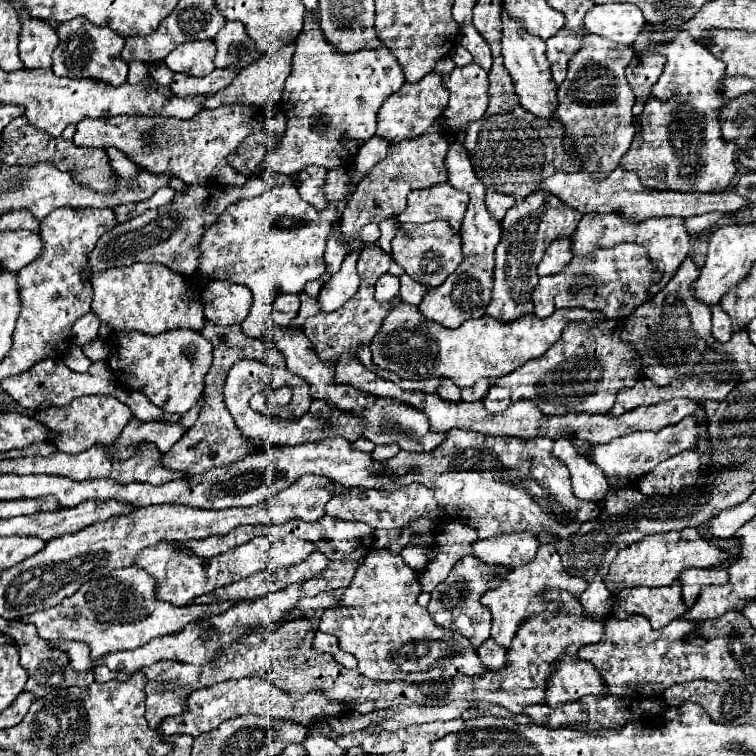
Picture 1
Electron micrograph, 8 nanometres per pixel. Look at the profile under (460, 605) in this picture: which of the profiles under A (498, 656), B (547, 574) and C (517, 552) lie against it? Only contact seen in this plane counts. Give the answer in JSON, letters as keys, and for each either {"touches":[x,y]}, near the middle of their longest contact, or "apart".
{"A":{"touches":[482,643]},"B":{"touches":[487,607]},"C":{"touches":[489,564]}}

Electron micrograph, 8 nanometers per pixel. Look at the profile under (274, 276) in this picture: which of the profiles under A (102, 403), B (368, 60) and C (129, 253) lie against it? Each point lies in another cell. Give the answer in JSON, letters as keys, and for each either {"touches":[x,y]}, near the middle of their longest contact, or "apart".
{"A":"apart","B":{"touches":[280,173]},"C":{"touches":[225,209]}}

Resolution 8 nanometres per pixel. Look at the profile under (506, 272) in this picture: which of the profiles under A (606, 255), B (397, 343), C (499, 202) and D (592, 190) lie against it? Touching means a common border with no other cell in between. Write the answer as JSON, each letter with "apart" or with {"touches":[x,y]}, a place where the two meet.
{"A":{"touches":[531,295]},"B":{"touches":[507,321]},"C":{"touches":[508,209]},"D":{"touches":[560,202]}}

